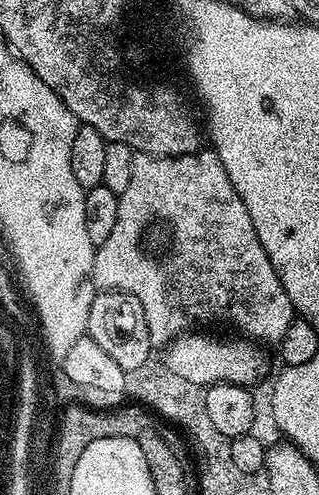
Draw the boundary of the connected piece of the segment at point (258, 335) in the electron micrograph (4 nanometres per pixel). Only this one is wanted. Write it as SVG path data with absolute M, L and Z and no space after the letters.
M212 155L201 156L134 156L133 166L129 169L129 178L126 179L125 186L119 189L115 225L111 227L111 235L107 235L107 239L103 239L103 243L96 246L94 253L97 254L91 257L91 281L93 277L94 283L98 285L96 288L101 291L130 293L141 304L145 322L149 328L150 342L157 343L157 341L162 341L162 343L165 343L174 337L190 332L194 326L205 327L201 325L213 325L216 321L226 321L227 324L234 325L241 332L238 334L244 335L262 346L275 347L283 339L283 335L287 332L287 327L291 327L291 323L295 320L293 304L291 299L287 299L287 291L283 291L283 287L277 278L277 272L271 267L271 263L255 235L255 227L251 223L250 216L247 215L247 209L243 207L243 203L239 199L237 192L234 191L233 185L226 181L225 172L222 171L221 164Z

